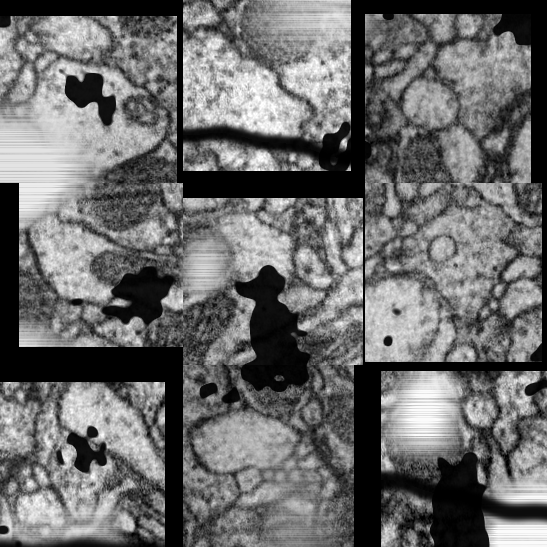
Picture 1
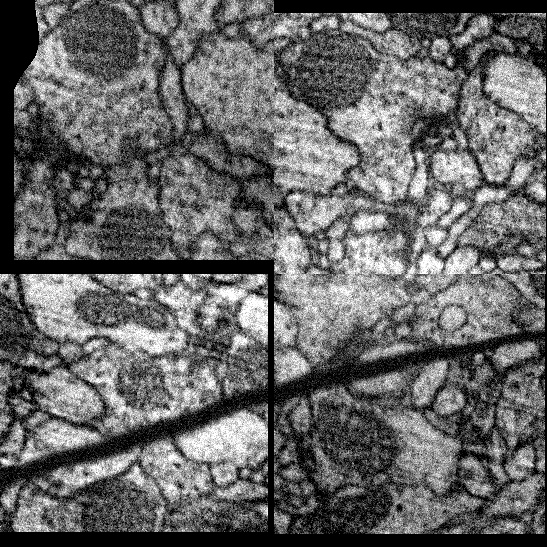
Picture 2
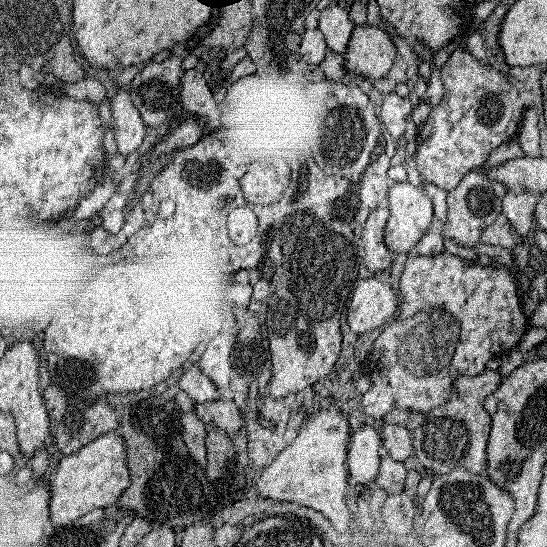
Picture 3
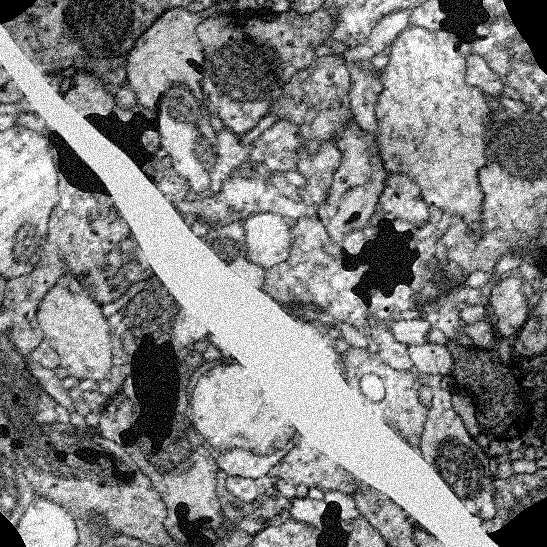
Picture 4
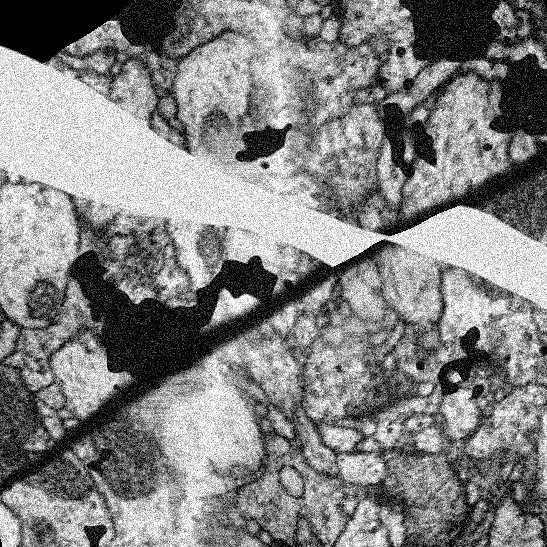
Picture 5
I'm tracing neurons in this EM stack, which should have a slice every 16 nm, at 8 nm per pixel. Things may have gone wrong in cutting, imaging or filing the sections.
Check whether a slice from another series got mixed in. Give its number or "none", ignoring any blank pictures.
3

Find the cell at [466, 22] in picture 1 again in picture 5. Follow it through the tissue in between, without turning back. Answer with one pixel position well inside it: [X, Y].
[305, 331]

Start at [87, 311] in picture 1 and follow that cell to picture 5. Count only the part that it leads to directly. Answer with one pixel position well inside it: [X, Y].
[166, 107]

